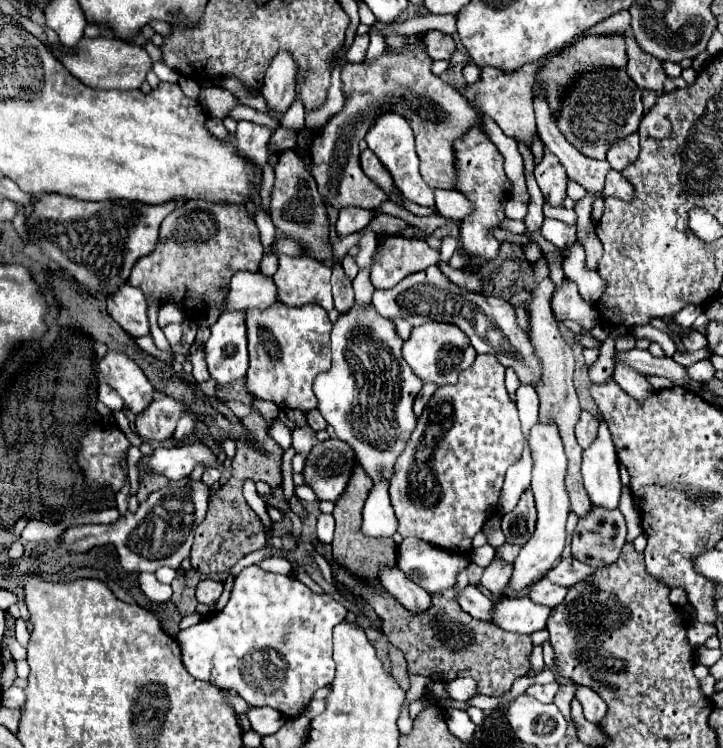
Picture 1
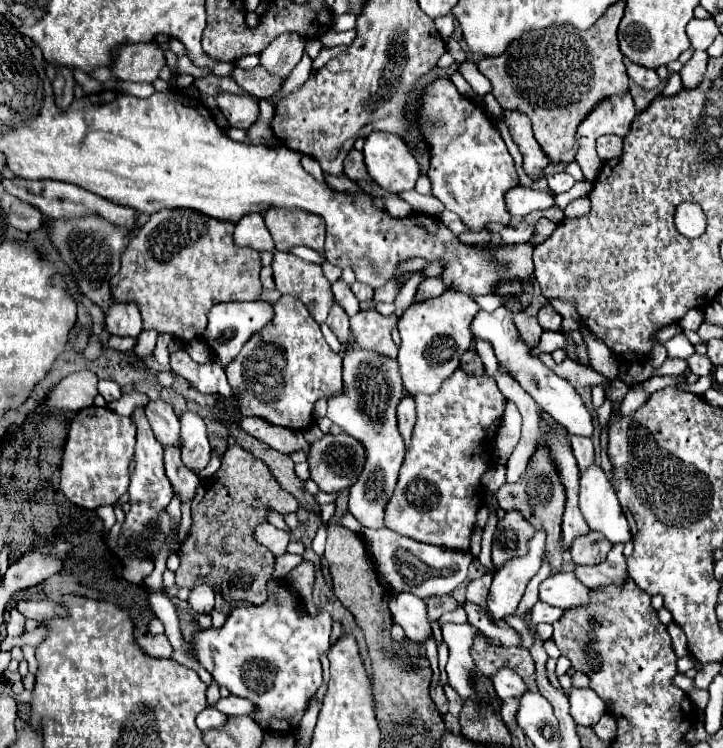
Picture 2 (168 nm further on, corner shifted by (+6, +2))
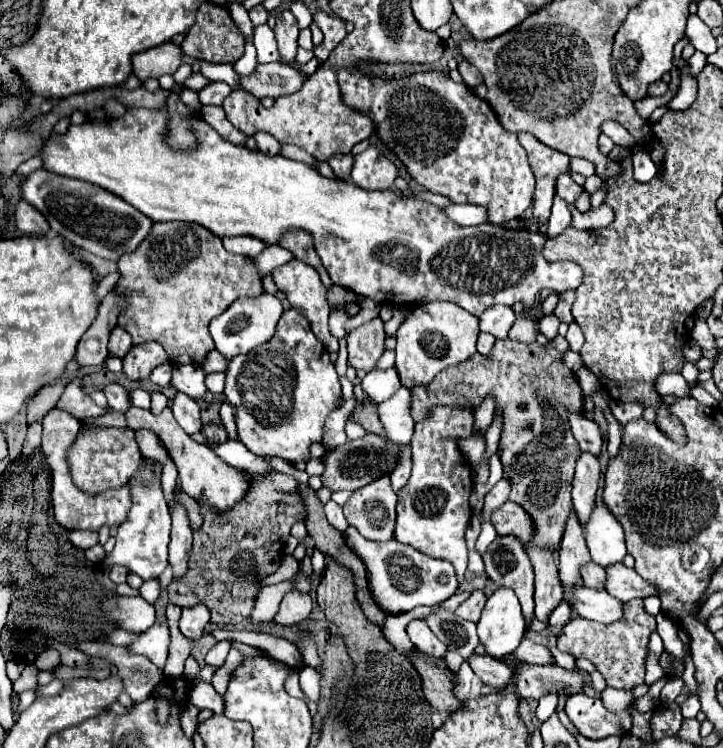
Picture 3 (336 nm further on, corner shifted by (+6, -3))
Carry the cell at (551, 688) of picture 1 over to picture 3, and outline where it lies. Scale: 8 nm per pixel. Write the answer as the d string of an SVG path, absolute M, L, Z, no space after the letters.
M472 655L468 659L468 663L472 665L474 673L486 685L490 685L496 691L502 691L502 687L508 687L510 685L510 679L514 675L514 671L508 665L498 663L498 659L494 659L490 655Z

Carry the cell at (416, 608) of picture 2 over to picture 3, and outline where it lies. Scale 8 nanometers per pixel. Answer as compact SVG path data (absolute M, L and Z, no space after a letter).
M414 619L408 623L406 627L410 641L424 653L436 659L442 659L446 653L446 645L430 631L430 627L426 627L424 619Z

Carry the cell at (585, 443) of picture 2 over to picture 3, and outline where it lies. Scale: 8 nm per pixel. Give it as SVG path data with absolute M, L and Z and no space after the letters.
M582 453L576 463L576 475L574 475L574 489L572 489L572 501L576 515L580 523L584 525L592 513L594 501L596 501L596 489L598 489L598 477L600 477L600 463L596 455Z

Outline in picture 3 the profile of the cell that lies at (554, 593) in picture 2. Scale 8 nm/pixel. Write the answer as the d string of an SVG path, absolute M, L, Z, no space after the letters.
M584 585L574 587L566 601L570 603L570 609L576 615L598 621L598 623L614 623L623 617L623 603L604 589L596 590Z

